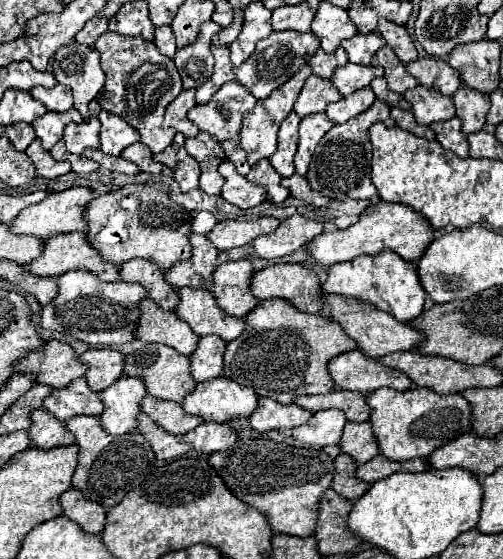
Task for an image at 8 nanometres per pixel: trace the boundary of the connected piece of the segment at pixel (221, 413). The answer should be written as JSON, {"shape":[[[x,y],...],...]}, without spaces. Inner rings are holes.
{"shape":[[[217,377],[197,383],[181,405],[185,413],[201,417],[203,421],[229,423],[253,413],[257,407],[257,393],[227,377]]]}

